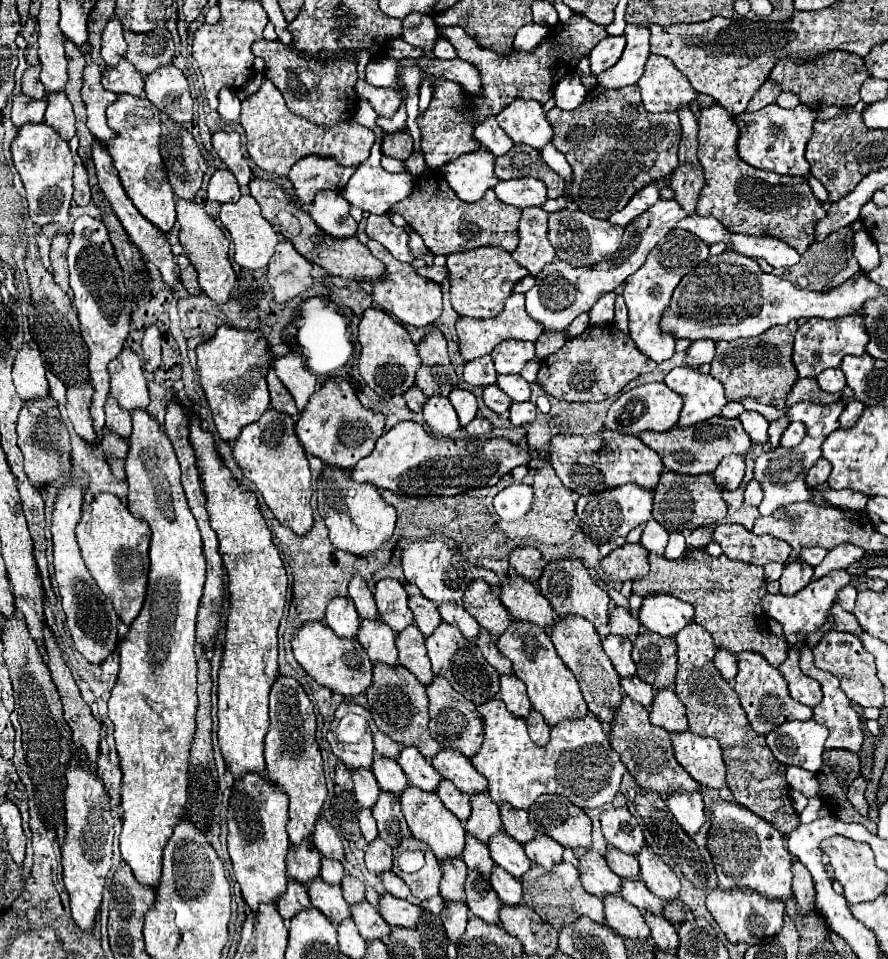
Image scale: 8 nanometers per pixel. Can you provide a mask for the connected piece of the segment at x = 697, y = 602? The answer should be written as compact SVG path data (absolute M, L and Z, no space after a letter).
M689 549L675 561L667 561L663 555L649 553L649 563L651 571L643 579L633 581L635 595L645 597L649 593L667 593L687 601L695 607L695 623L711 633L717 647L725 647L731 653L757 651L773 667L779 667L785 661L789 643L785 637L769 633L769 623L761 607L761 599L767 595L763 567L733 561L727 555L711 557L705 549Z

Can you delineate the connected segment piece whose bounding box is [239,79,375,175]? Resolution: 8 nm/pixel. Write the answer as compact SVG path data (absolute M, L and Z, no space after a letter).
M269 79L263 81L261 89L255 95L243 101L239 123L245 129L249 157L257 163L257 167L261 167L271 175L287 175L293 163L297 163L307 155L333 157L345 167L361 165L369 157L369 149L375 143L375 133L355 121L345 121L341 125L325 127L293 115L287 109L281 91Z

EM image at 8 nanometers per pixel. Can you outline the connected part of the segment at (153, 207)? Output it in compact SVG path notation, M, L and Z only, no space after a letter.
M121 93L117 101L107 109L107 125L115 131L115 137L113 141L109 141L107 151L113 159L127 197L137 207L137 211L145 215L147 221L157 225L161 233L169 233L175 223L175 197L159 155L159 109L145 97Z

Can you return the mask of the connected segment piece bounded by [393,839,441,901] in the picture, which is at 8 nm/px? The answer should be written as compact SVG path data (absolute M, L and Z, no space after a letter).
M407 839L401 843L401 849L405 847L419 847L425 851L425 867L415 871L415 873L403 873L397 863L393 865L393 873L397 873L411 889L411 893L415 897L419 897L421 901L439 895L439 881L441 881L441 865L439 861L433 857L433 853L429 853L429 847L423 841L417 839Z

